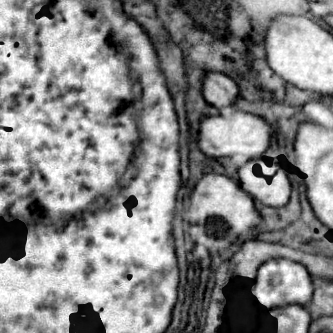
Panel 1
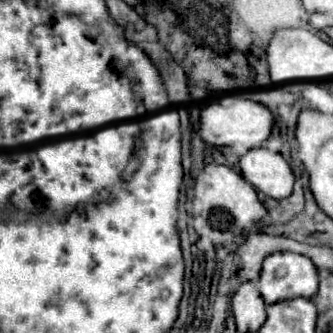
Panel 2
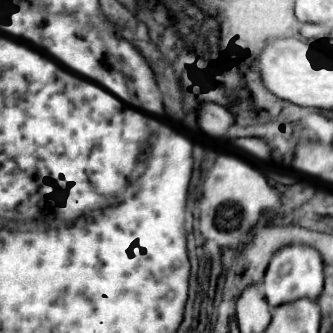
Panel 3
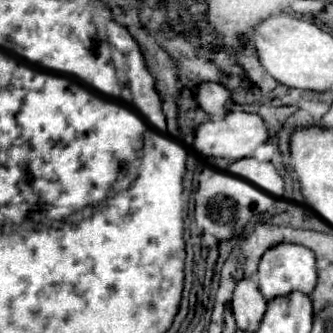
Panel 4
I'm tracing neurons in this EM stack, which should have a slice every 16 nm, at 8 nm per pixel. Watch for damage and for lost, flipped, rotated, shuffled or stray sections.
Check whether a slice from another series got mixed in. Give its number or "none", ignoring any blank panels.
none

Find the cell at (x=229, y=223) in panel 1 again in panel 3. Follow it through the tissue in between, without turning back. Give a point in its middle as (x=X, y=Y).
(x=232, y=201)

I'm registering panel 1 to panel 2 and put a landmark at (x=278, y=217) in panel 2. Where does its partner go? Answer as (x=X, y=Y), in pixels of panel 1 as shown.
(x=274, y=225)

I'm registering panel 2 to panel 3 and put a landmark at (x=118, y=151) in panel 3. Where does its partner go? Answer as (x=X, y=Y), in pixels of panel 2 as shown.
(x=113, y=145)

